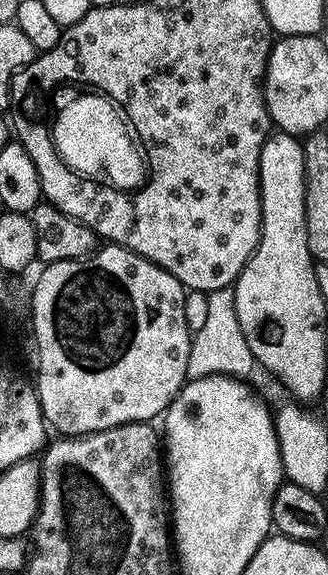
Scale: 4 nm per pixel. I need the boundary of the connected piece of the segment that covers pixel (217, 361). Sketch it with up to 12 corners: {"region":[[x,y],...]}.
{"region":[[234,288],[207,297],[192,336],[190,380],[248,378],[257,362],[237,321]]}

